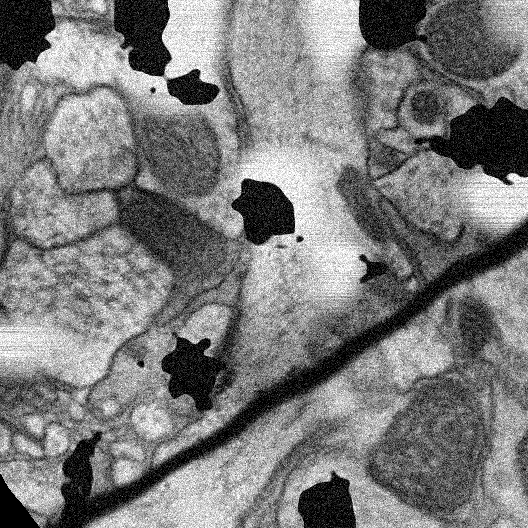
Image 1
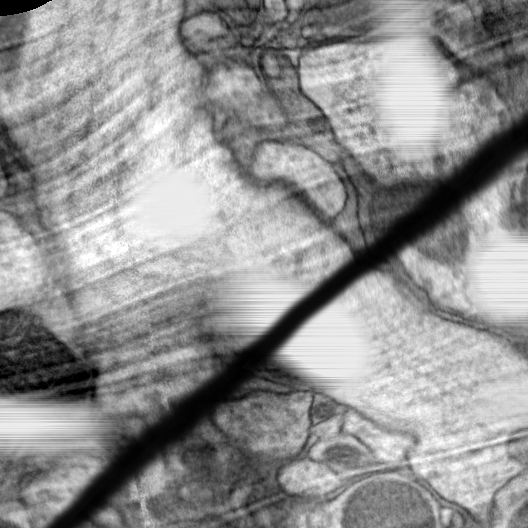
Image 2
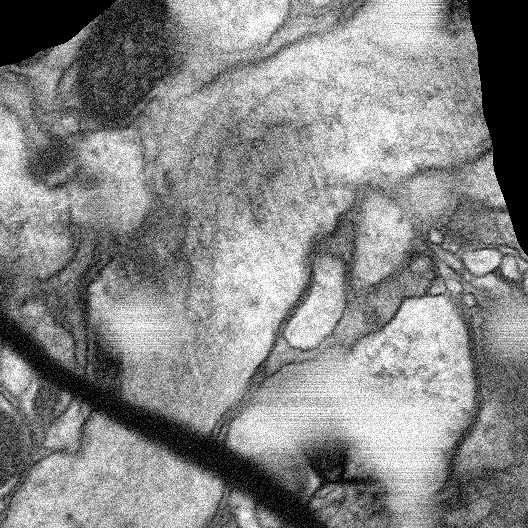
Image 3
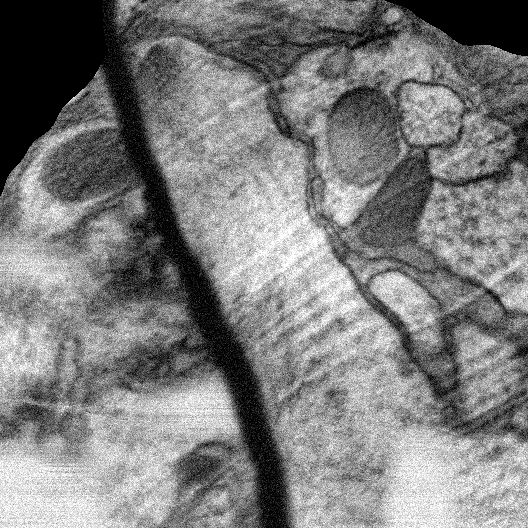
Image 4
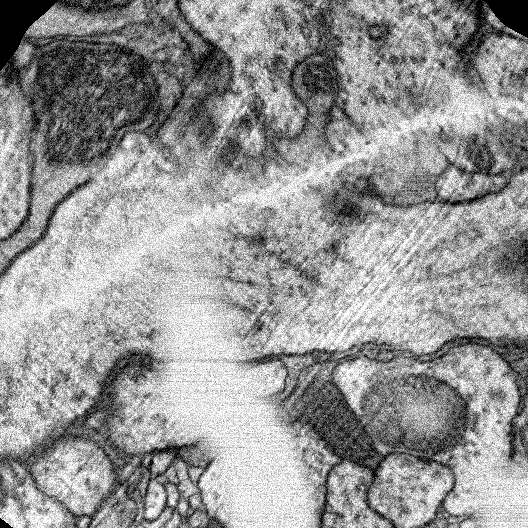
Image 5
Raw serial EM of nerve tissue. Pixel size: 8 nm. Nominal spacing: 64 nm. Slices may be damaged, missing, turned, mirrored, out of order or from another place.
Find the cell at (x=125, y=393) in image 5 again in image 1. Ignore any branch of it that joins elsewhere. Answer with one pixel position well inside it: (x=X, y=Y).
(x=150, y=419)

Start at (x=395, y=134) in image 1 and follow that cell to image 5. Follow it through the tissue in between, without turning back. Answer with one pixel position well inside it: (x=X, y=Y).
(x=432, y=160)

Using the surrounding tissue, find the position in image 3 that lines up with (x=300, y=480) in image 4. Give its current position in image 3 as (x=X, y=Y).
(x=229, y=128)

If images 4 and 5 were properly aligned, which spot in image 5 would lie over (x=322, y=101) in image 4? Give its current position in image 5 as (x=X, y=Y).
(x=466, y=379)

